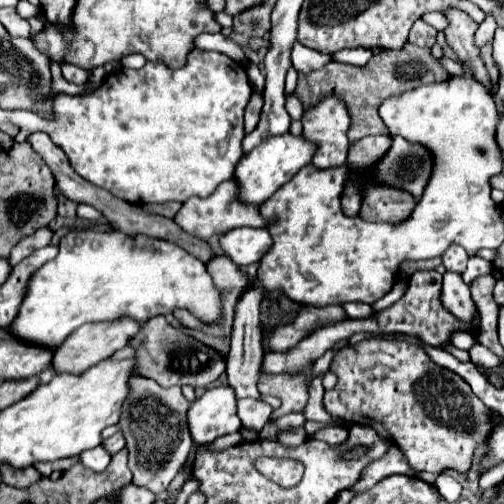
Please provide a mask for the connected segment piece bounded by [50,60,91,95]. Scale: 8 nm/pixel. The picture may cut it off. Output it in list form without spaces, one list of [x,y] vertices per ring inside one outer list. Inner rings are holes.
[[[50,60],[50,67],[53,78],[51,94],[80,95],[91,90],[89,83],[76,85],[67,82],[62,75],[60,64],[57,62]]]

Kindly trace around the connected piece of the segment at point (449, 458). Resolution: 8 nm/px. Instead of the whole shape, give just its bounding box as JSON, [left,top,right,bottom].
[324,338,492,472]

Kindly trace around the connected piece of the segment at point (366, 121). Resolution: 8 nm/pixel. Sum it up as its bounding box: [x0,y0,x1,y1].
[296,42,448,142]

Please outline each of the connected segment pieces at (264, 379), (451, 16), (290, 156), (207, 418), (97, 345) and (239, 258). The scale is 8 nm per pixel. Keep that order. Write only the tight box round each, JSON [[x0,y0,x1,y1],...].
[[258,368,310,420],[442,8,490,88],[234,132,314,206],[188,386,242,446],[50,320,140,374],[220,228,272,266]]

